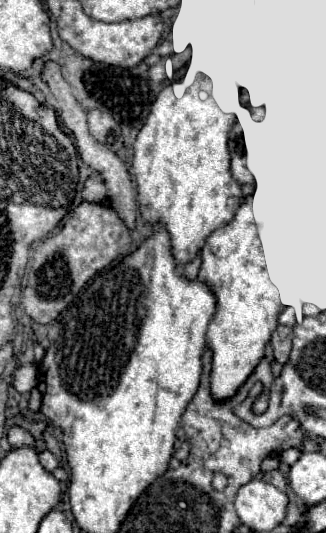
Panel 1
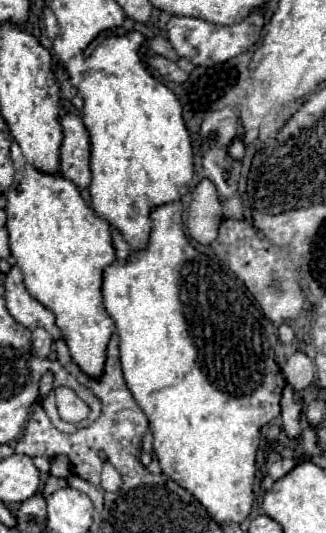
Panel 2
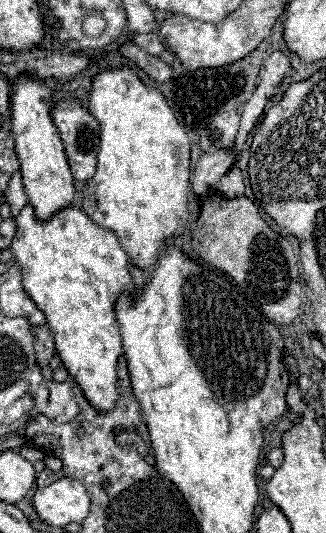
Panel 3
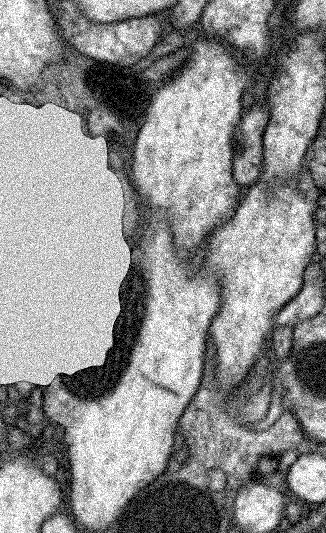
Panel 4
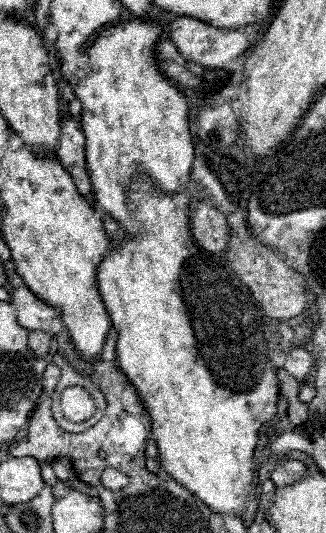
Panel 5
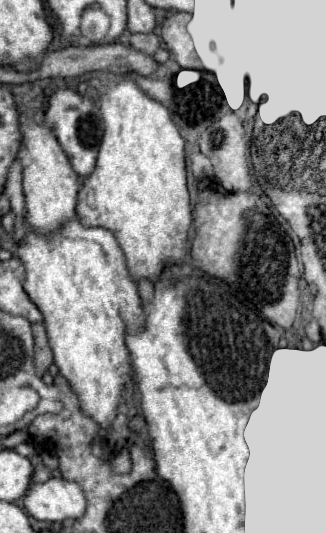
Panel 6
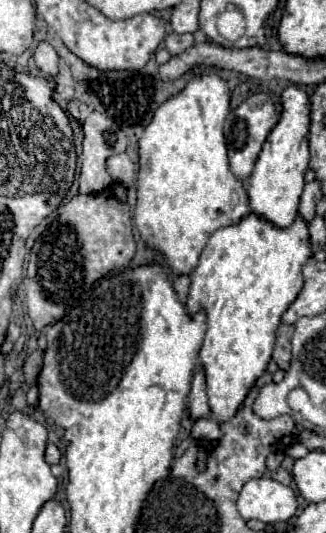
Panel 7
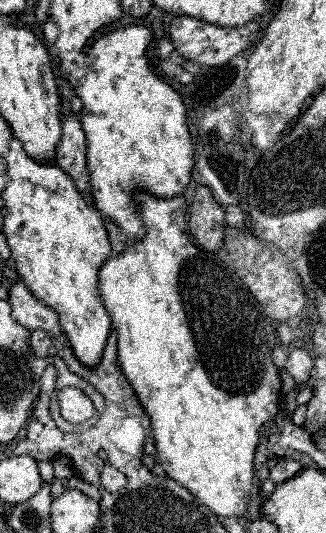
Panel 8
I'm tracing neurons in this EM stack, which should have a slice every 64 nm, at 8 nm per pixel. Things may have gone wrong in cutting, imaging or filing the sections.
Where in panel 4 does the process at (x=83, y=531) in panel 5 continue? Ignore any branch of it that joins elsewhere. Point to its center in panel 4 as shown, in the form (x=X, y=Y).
(x=258, y=509)

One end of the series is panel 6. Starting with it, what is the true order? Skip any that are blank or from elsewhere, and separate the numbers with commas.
6, 7, 3, 1, 4, 2, 8, 5

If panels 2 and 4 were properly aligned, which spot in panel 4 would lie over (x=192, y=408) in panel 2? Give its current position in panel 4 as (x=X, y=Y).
(x=133, y=408)

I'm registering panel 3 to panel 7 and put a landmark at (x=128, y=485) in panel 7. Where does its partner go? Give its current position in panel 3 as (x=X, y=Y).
(x=197, y=485)

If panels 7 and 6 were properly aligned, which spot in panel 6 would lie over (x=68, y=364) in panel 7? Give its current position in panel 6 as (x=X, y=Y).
(x=257, y=364)

